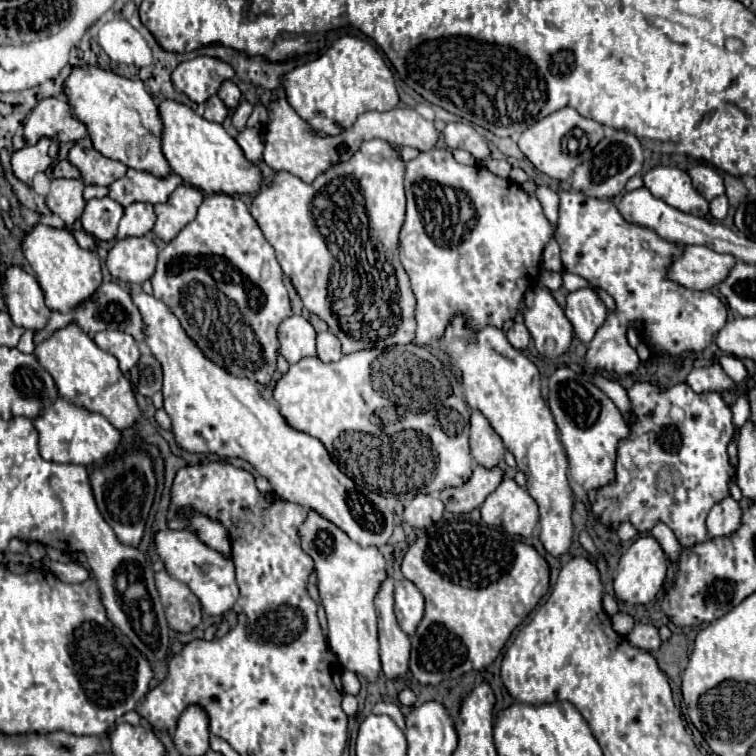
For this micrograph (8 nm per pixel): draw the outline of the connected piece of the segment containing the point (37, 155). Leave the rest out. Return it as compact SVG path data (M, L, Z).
M44 137L36 145L26 145L24 149L12 155L12 171L28 187L32 185L36 173L48 171L52 167L52 159L48 157L48 147L50 147L50 139Z

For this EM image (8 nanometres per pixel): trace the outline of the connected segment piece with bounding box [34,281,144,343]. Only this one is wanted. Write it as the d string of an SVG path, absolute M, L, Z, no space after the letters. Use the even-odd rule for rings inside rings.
M114 281L102 283L92 297L88 297L86 301L82 301L82 303L80 303L78 307L74 307L72 311L68 311L68 313L52 313L48 325L46 325L42 331L36 331L34 343L42 341L42 337L50 337L50 333L52 333L54 329L66 327L68 321L76 321L90 337L94 337L98 331L104 331L104 329L120 329L120 331L124 331L124 333L128 333L128 335L134 335L136 341L144 341L144 337L142 337L142 317L140 317L138 309L134 307L128 289L122 289L122 287L120 287L118 283L114 283Z

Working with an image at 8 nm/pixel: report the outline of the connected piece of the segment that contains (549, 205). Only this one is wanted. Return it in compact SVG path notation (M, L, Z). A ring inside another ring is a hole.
M538 187L536 197L544 207L546 219L552 223L552 231L556 231L556 221L558 221L558 193L554 193L548 187Z

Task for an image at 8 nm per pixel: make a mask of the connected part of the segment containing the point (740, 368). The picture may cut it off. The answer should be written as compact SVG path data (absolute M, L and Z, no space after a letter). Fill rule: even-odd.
M718 355L718 357L716 357L716 363L720 363L722 369L726 371L726 375L728 375L730 379L734 379L736 383L746 381L746 367L742 365L740 359L730 357L730 355Z

